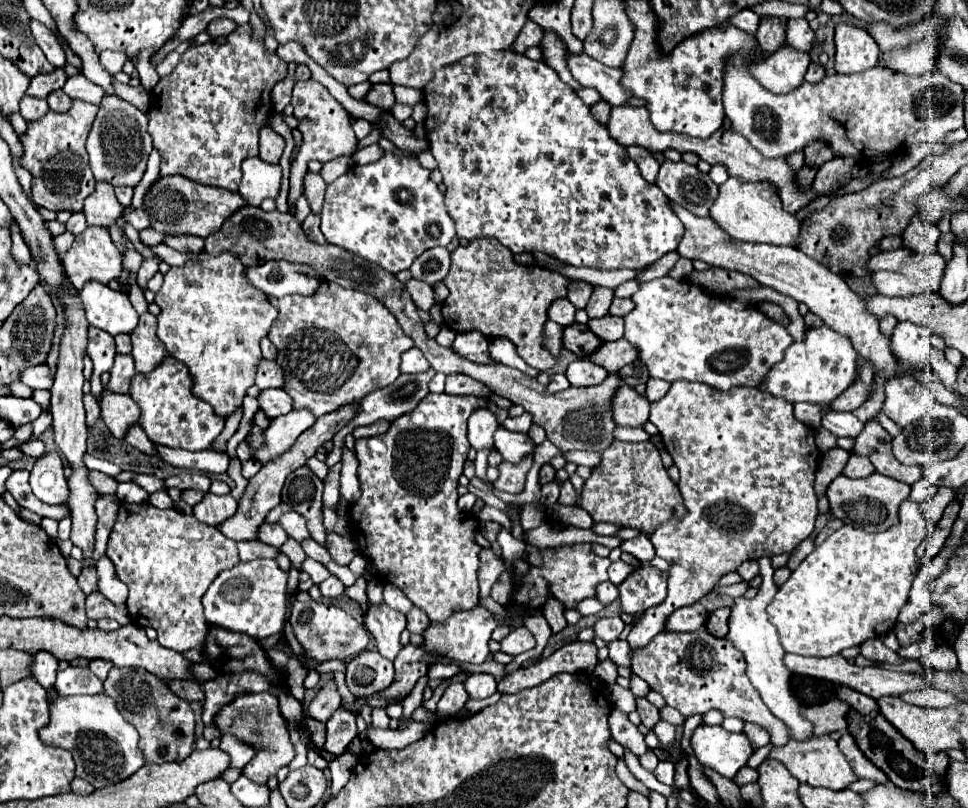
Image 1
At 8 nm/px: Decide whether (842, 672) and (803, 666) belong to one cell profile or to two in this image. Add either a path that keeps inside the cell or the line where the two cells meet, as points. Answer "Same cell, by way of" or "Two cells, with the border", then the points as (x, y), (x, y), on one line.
Same cell, by way of (823, 672)

